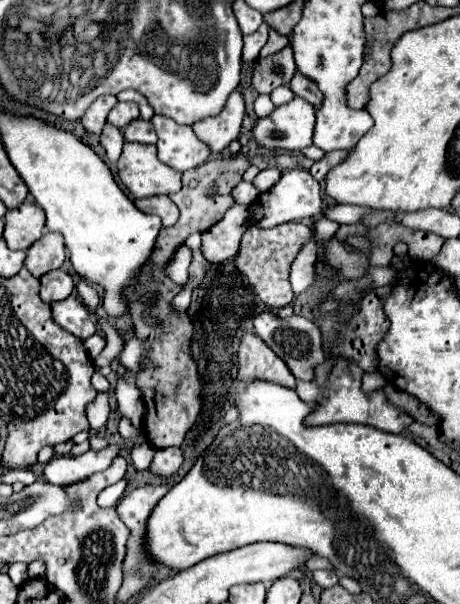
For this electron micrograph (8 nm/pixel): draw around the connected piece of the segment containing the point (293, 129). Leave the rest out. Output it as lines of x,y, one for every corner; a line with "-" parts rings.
294,97
290,103
276,107
268,117
258,117
252,125
252,137
260,147
298,151
312,145
314,107

